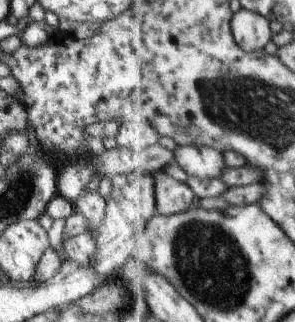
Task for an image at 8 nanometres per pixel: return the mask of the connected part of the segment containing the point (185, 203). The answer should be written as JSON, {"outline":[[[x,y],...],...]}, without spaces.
{"outline":[[[167,170],[153,174],[156,181],[158,214],[175,215],[191,209],[197,194],[185,182],[172,178]]]}

